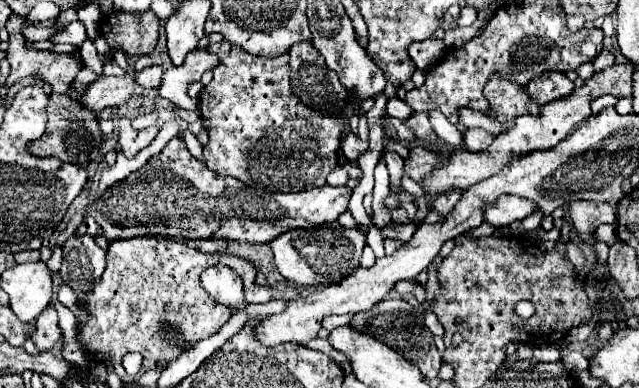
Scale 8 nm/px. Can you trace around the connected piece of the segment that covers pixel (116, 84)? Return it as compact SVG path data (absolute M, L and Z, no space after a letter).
M139 56L139 60L133 64L133 70L121 78L115 76L99 76L87 90L87 94L81 98L81 104L91 110L93 114L99 114L107 106L121 106L125 104L133 90L135 90L135 74L143 68L155 66L155 60L151 56Z

